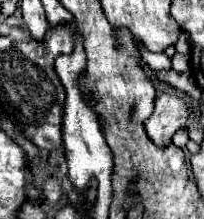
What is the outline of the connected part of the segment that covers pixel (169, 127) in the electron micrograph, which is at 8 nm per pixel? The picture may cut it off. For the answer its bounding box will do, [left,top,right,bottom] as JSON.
[145,95,187,147]

